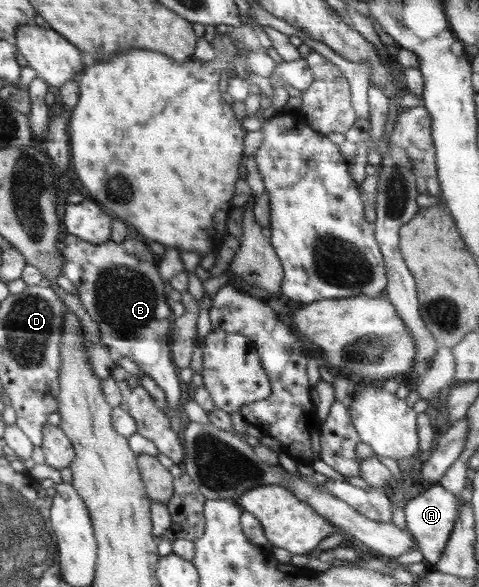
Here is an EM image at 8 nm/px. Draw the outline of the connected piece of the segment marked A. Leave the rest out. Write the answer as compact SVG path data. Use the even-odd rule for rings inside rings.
M436 484L421 495L405 502L405 505L404 517L408 524L408 532L416 539L417 549L422 552L423 559L433 566L440 559L450 540L450 534L456 524L460 501L454 497L454 493L450 493L442 485Z

